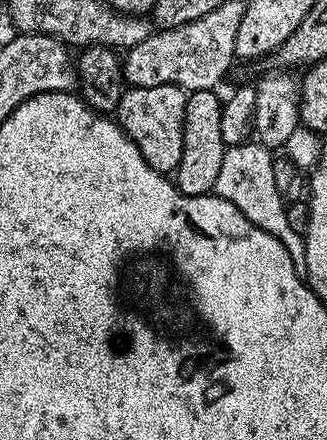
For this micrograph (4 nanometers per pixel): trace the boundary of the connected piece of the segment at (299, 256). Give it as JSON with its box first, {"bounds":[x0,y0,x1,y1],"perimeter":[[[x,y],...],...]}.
{"bounds":[212,140,307,276],"perimeter":[[[250,140],[238,146],[228,147],[223,156],[223,164],[219,167],[219,176],[215,179],[212,193],[218,198],[227,200],[255,224],[263,232],[275,236],[279,244],[287,248],[291,256],[291,264],[295,264],[295,272],[304,276],[307,272],[307,256],[305,255],[305,239],[299,231],[291,229],[287,221],[287,202],[281,199],[281,186],[277,183],[277,170],[273,167],[274,151]]]}

